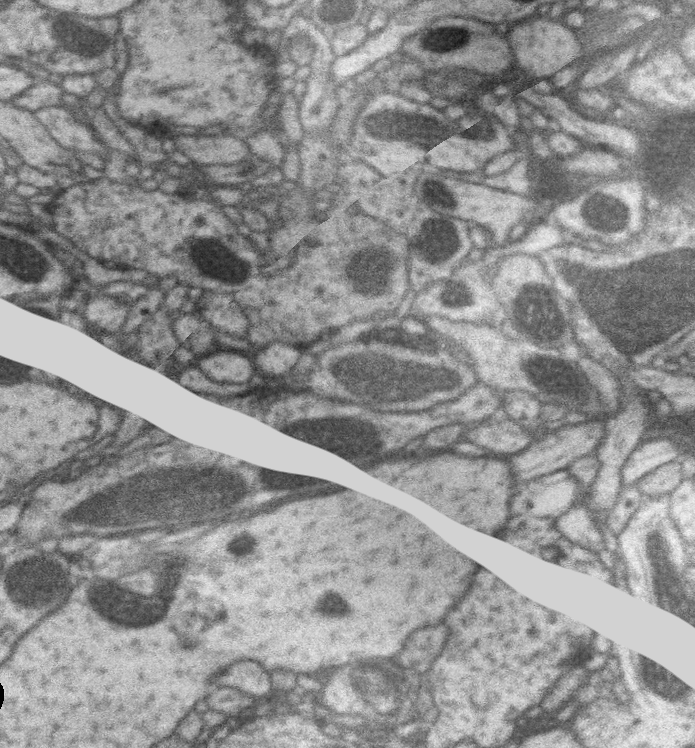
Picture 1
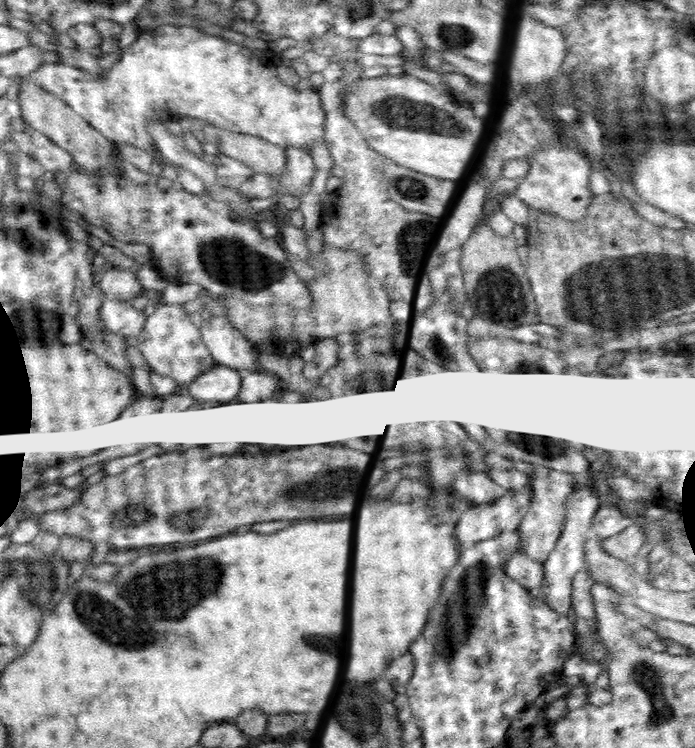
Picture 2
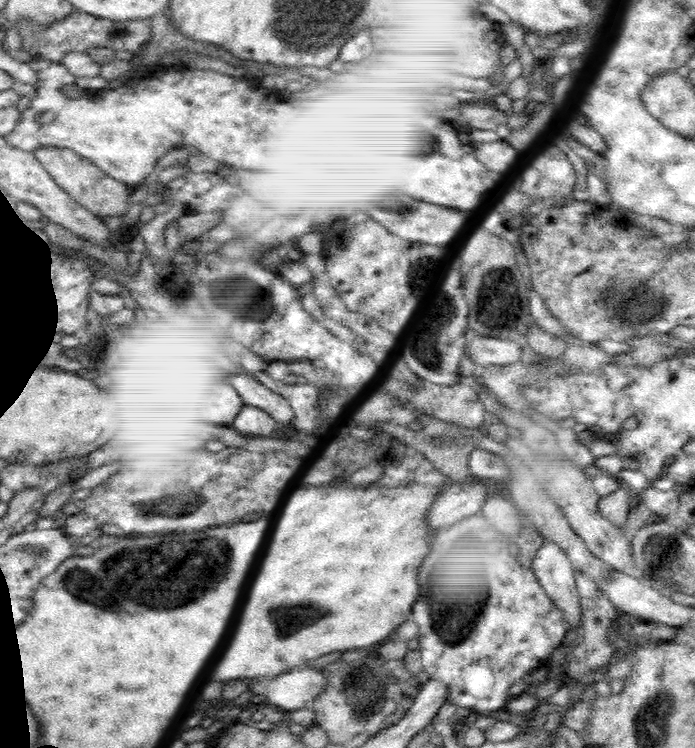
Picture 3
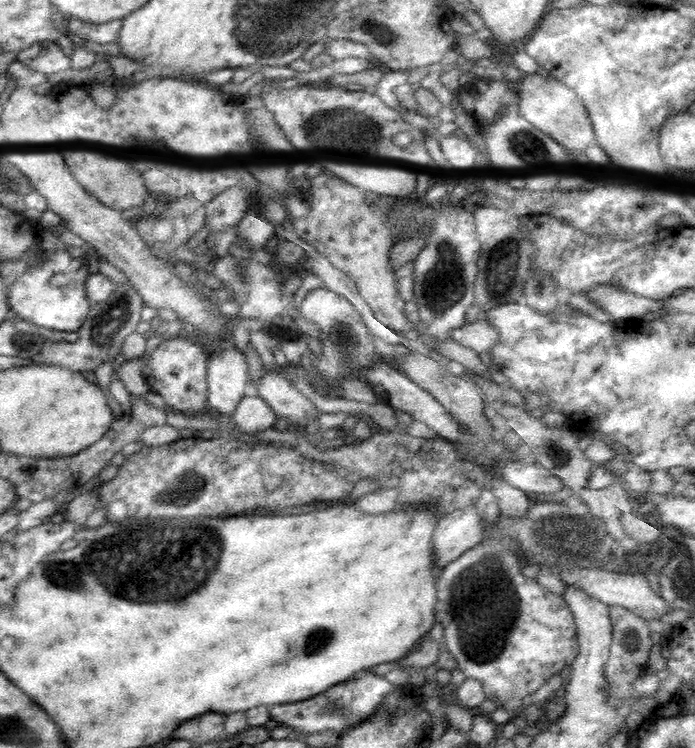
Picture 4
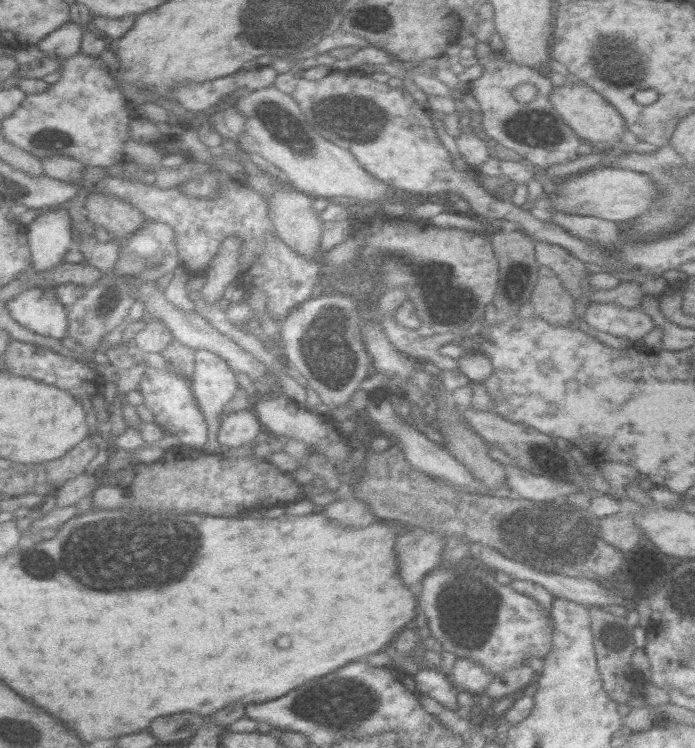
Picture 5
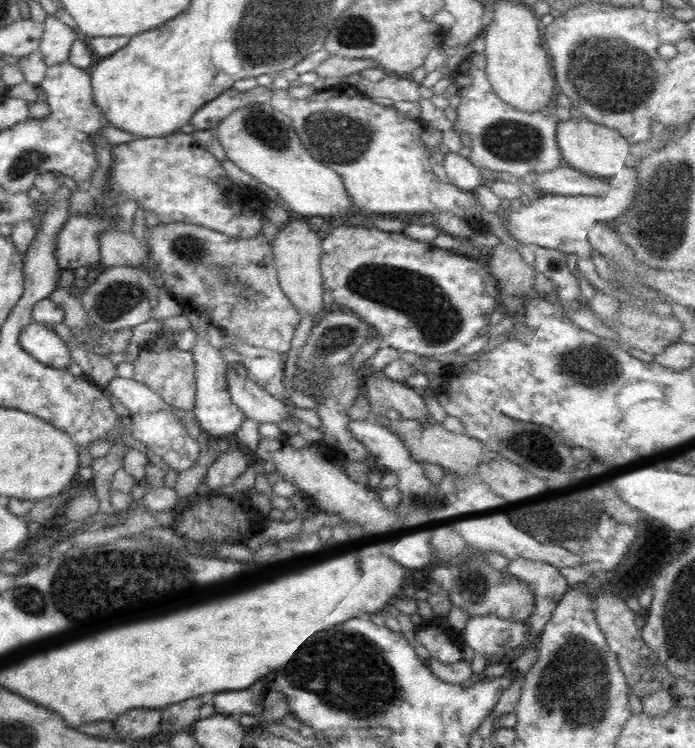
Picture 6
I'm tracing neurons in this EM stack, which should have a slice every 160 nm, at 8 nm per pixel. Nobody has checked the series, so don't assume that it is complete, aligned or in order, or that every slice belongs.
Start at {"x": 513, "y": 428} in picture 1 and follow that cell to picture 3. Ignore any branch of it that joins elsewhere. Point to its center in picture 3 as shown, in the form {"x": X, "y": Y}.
{"x": 482, "y": 465}

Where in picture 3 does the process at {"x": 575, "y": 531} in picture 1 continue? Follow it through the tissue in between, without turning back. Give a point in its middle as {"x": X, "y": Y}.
{"x": 498, "y": 511}

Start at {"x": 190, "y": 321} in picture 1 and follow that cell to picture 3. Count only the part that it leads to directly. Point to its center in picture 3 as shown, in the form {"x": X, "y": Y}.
{"x": 253, "y": 393}

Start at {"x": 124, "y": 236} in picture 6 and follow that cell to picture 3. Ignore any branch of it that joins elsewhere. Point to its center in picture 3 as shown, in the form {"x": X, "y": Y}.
{"x": 87, "y": 186}

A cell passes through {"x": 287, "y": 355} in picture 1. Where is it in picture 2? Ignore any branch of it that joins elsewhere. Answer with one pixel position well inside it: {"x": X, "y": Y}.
{"x": 256, "y": 388}

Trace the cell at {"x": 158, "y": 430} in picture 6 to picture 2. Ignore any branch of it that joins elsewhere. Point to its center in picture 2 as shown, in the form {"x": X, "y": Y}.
{"x": 171, "y": 345}

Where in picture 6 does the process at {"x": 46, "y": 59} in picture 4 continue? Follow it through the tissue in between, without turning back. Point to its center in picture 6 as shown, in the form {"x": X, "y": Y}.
{"x": 56, "y": 38}

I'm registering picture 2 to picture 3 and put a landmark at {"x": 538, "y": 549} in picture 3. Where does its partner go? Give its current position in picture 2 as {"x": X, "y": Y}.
{"x": 539, "y": 583}

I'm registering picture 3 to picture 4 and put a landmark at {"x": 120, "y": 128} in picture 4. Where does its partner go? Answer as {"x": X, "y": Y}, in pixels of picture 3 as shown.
{"x": 146, "y": 121}

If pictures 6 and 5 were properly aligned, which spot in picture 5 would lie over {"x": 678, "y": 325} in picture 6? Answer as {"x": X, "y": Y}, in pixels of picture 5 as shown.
{"x": 661, "y": 316}

